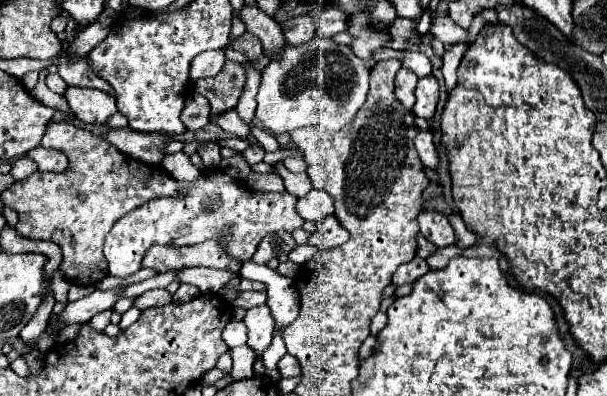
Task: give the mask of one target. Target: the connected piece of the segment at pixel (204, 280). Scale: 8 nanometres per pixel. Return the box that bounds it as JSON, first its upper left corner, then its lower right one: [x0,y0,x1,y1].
[179,268,241,292]

